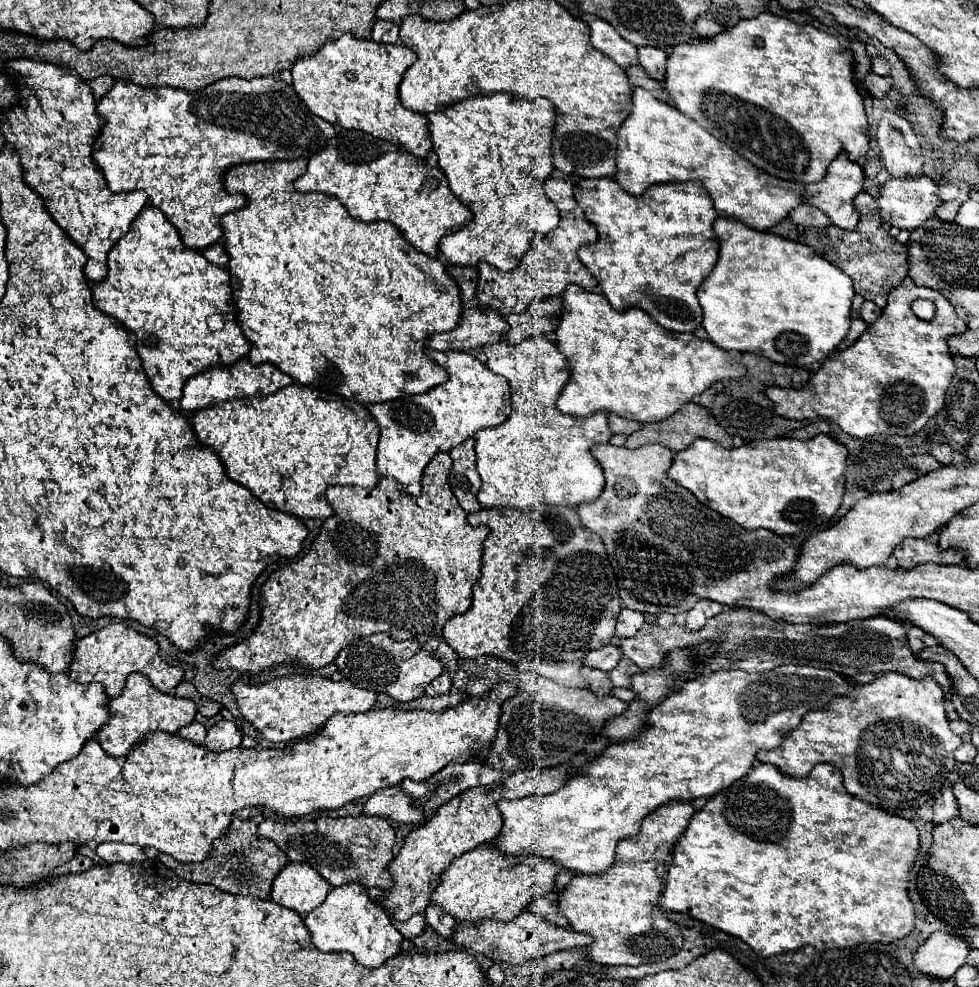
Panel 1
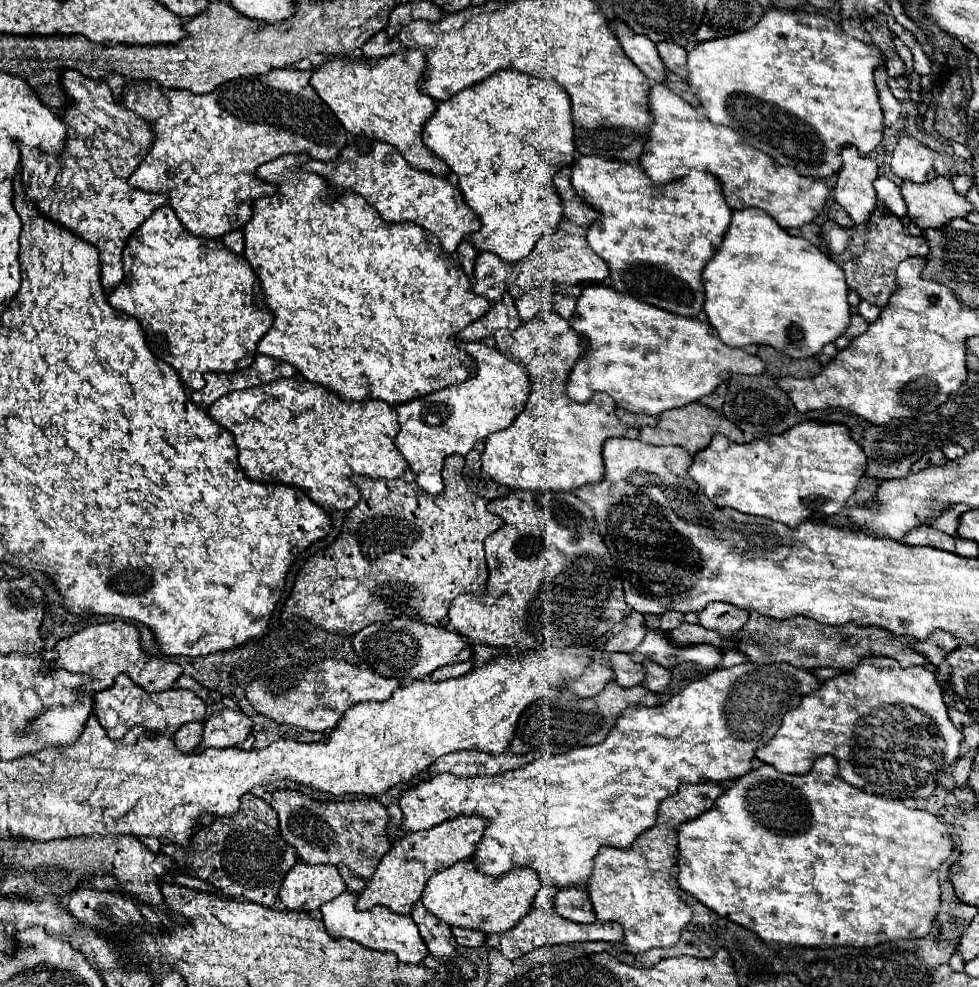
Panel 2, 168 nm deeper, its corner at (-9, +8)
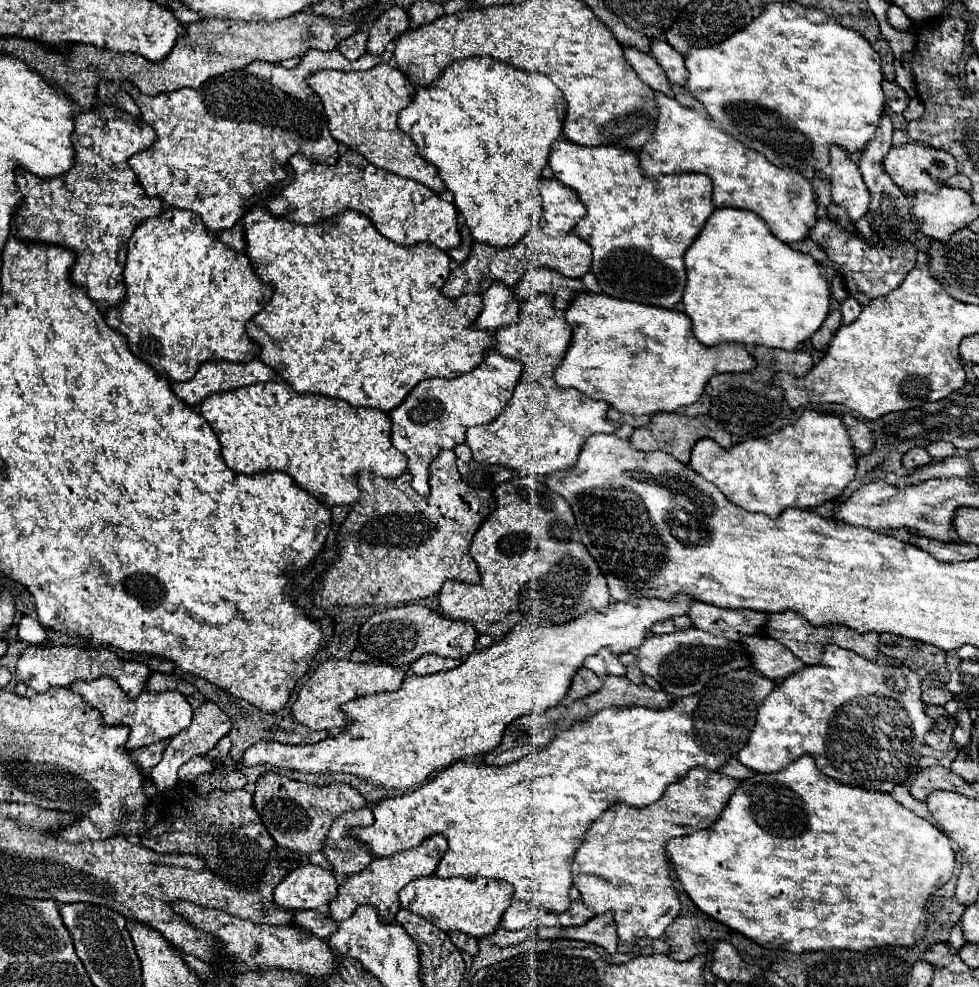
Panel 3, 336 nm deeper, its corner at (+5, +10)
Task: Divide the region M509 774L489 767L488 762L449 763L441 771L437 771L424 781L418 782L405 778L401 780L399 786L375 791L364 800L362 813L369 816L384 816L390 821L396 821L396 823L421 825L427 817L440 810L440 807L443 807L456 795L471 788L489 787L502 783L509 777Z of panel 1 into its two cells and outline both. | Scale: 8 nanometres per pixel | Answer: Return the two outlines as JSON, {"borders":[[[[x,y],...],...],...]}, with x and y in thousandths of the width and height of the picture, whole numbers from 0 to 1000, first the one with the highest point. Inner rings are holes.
{"borders":[[[[498,772],[459,773],[450,781],[446,781],[446,783],[433,791],[427,792],[414,788],[410,790],[408,797],[410,801],[414,802],[414,805],[420,809],[423,818],[427,822],[430,822],[431,825],[434,825],[435,828],[438,828],[441,824],[449,821],[449,818],[453,818],[453,816],[461,812],[466,805],[470,805],[481,798],[487,798],[489,796],[499,797],[513,793],[514,790],[520,787],[520,784],[519,782],[509,781],[499,777]]],[[[408,796],[383,801],[372,811],[370,822],[374,826],[392,827],[410,835],[430,836],[436,829],[423,818],[420,809]]]]}

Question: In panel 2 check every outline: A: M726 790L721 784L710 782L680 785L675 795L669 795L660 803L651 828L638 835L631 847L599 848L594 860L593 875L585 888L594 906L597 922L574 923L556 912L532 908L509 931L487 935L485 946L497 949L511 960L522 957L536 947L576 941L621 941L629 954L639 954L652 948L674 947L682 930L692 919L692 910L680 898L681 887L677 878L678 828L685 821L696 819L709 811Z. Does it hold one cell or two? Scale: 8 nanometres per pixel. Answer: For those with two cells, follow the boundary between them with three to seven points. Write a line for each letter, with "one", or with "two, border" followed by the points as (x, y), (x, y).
A: two, border (597, 922), (616, 921), (622, 928), (623, 941)

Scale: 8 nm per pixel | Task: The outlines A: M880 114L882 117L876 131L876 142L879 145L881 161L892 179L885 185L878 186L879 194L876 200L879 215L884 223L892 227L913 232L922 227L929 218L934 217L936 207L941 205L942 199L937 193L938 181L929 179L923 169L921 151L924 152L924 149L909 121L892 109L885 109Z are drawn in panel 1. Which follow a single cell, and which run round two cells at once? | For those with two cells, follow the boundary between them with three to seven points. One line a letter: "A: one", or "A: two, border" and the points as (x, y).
A: two, border (925, 173), (916, 177), (892, 178)

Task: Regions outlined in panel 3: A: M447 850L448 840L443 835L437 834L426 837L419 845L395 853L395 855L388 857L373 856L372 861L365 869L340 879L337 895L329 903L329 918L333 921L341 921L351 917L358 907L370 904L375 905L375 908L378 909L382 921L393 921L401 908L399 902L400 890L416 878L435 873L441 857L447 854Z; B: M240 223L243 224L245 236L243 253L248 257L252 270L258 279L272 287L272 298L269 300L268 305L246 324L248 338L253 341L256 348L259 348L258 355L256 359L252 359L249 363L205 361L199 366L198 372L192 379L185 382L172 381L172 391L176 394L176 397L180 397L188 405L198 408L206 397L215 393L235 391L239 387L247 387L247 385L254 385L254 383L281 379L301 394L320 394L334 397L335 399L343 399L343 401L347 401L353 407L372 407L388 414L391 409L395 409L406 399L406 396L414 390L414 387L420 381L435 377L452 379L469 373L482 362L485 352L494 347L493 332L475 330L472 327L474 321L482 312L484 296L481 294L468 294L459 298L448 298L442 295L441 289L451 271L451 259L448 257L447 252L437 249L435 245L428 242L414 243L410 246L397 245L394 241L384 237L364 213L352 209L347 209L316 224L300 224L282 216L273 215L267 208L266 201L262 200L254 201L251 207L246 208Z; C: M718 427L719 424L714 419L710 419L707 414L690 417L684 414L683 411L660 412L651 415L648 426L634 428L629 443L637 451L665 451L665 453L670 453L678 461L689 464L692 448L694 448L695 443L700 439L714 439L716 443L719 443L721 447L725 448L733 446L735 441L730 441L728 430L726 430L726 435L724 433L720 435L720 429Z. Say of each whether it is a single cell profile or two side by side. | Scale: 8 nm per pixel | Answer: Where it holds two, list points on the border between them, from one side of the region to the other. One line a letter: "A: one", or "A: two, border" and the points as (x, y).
A: one
B: two, border (257, 358), (270, 366), (278, 378)
C: one

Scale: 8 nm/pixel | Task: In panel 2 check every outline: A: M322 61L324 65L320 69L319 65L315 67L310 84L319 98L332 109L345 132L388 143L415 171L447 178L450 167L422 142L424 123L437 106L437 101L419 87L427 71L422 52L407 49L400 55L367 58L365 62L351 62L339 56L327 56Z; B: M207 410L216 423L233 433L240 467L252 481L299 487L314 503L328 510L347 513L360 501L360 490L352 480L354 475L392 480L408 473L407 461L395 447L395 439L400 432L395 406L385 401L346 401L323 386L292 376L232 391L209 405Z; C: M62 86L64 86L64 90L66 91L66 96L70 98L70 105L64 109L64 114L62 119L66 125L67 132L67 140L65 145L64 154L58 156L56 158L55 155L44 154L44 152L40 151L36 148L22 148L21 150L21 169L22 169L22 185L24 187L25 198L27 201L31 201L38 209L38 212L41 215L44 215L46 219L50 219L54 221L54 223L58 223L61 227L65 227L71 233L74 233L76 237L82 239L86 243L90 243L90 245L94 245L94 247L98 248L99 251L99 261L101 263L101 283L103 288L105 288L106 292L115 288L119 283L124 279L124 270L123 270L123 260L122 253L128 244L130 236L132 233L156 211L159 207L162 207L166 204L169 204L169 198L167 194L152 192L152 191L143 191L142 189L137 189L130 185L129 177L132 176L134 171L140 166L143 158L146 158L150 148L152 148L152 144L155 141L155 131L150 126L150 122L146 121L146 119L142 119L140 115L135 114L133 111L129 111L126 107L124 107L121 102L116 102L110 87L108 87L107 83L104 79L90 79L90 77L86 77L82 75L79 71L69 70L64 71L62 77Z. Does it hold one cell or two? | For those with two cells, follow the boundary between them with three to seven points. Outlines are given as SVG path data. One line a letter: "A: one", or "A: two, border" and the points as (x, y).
A: one
B: one
C: one

